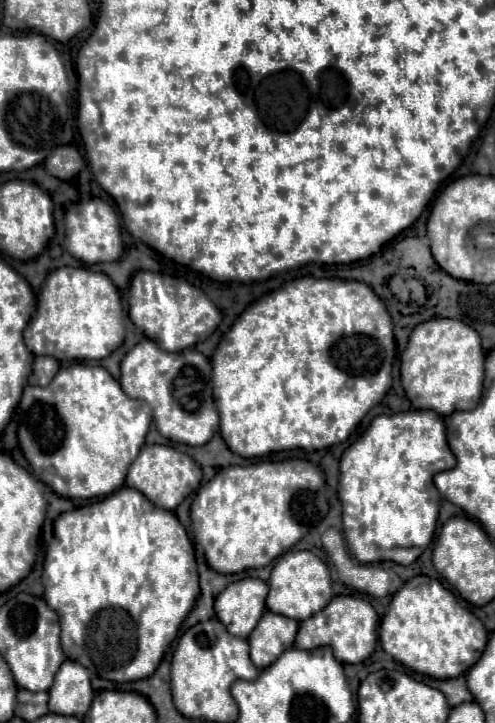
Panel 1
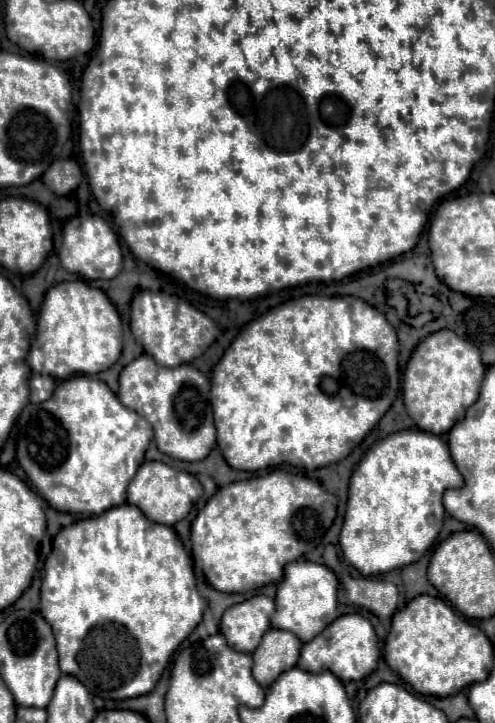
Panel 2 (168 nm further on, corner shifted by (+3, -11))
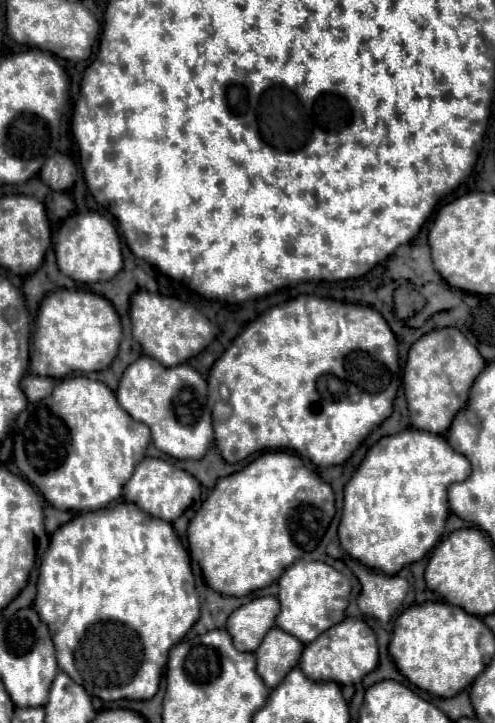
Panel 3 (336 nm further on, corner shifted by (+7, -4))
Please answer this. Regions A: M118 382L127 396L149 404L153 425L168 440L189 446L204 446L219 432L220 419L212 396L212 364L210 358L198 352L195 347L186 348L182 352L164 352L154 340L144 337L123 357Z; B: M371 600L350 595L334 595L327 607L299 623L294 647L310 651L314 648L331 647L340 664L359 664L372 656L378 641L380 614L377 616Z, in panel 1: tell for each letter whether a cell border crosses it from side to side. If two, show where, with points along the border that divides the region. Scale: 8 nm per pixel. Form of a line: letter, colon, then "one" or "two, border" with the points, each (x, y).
A: one
B: one

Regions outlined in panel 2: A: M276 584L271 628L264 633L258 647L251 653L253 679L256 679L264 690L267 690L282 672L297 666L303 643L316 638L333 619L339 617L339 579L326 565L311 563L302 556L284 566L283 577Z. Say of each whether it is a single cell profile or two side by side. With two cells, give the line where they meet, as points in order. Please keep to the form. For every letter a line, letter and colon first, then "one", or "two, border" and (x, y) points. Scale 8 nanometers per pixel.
A: two, border (271, 628), (279, 627), (284, 630), (290, 630), (303, 642)

